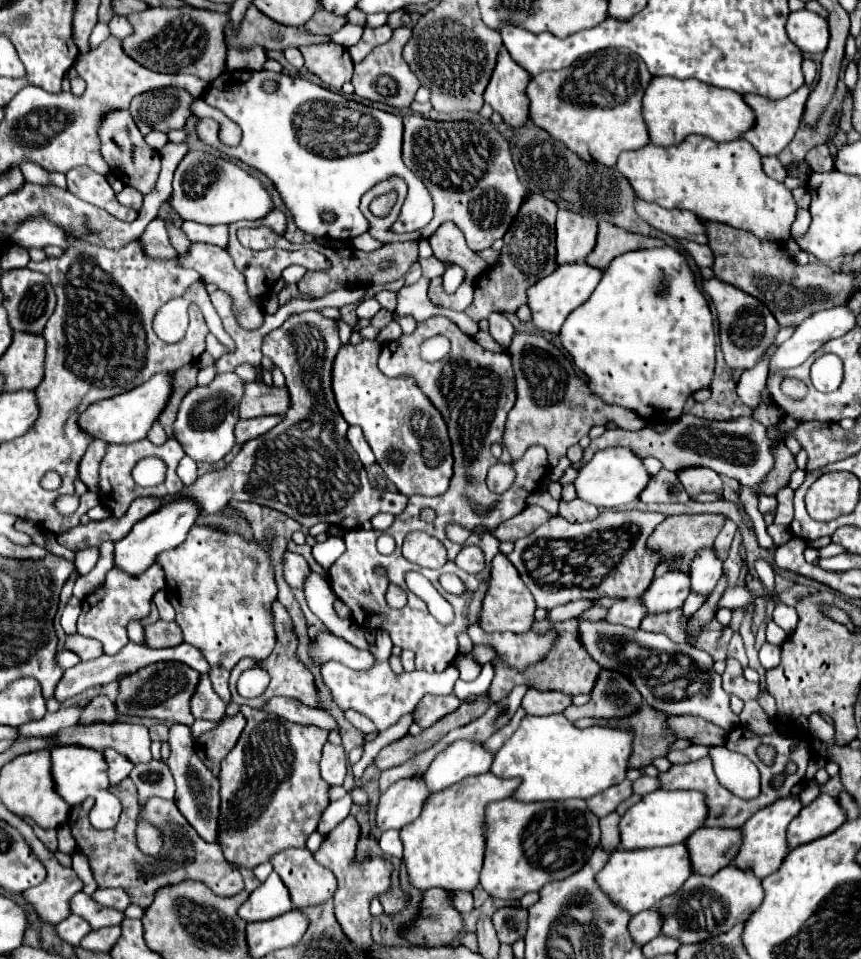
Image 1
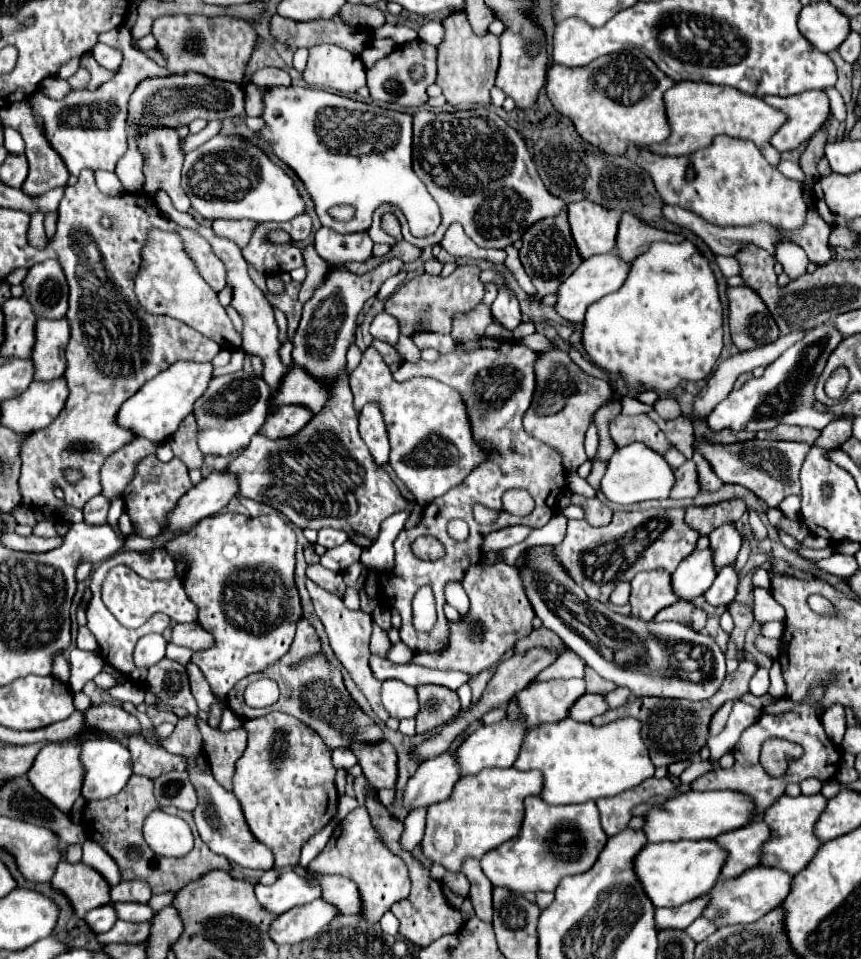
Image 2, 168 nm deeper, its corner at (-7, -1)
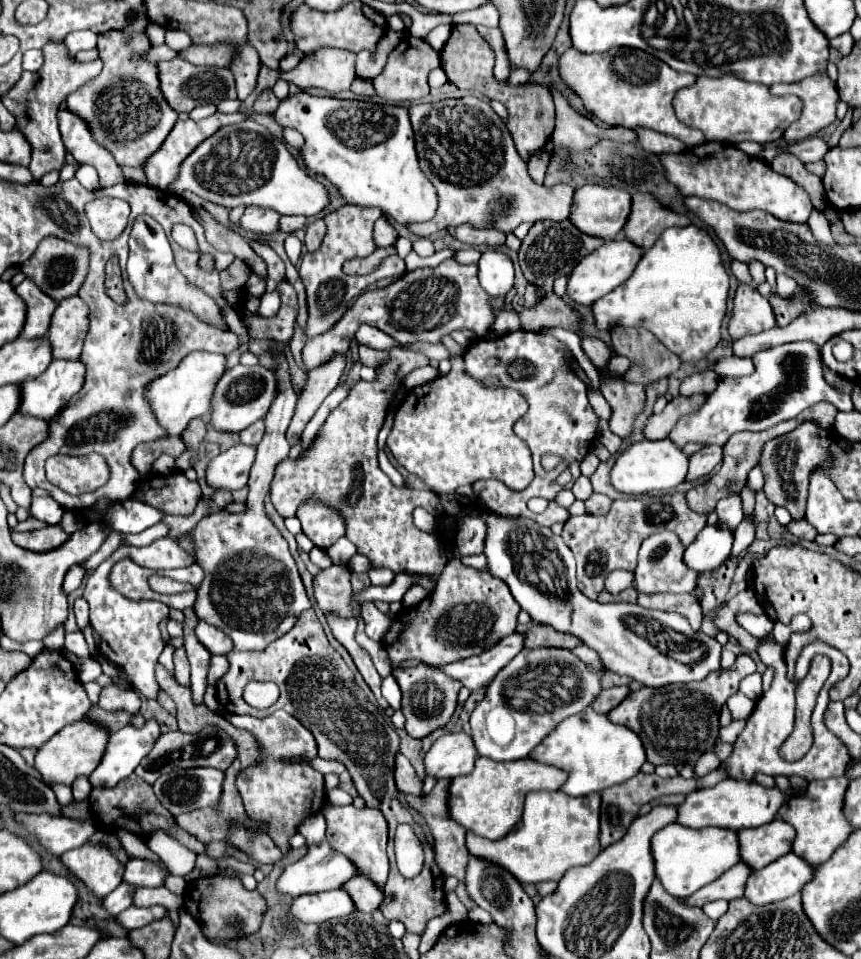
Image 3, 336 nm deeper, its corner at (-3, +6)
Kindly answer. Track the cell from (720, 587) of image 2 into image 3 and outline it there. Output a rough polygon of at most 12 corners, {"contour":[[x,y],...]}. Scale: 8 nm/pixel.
{"contour":[[743,521],[735,529],[733,551],[729,557],[737,557],[755,539],[755,527]]}

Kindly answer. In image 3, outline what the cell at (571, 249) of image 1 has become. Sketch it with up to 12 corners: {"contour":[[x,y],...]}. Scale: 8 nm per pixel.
{"contour":[[575,189],[571,223],[611,241],[621,233],[631,195]]}

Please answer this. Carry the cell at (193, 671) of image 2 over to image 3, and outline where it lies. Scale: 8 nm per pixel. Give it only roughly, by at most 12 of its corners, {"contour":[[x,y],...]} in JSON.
{"contour":[[185,649],[173,653],[175,679],[189,687],[189,661]]}

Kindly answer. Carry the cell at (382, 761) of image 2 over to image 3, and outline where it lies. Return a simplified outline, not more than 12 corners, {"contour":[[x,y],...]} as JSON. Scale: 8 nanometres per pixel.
{"contour":[[395,757],[395,785],[399,791],[421,795],[407,757]]}

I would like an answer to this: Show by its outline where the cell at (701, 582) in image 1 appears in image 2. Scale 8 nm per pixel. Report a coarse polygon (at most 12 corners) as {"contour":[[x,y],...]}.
{"contour":[[735,522],[709,534],[717,570],[735,562],[741,534]]}

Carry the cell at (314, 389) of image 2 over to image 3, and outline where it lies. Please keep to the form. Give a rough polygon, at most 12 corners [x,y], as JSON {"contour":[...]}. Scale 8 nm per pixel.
{"contour":[[453,259],[363,293],[305,343],[307,371],[345,355],[359,325],[399,343],[483,337],[493,307],[477,265]]}

